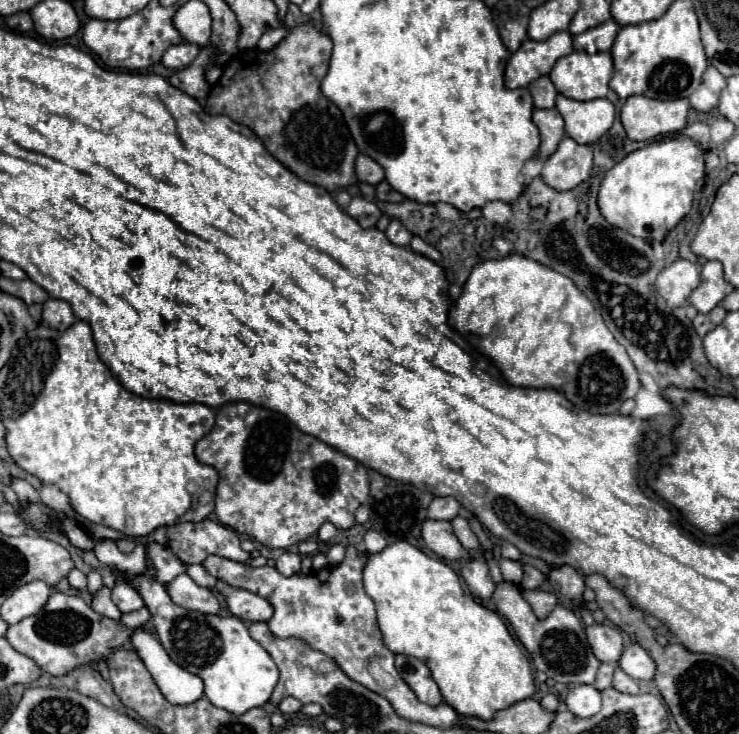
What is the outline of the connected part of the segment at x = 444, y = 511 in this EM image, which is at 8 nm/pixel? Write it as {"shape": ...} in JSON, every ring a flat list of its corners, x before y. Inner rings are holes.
{"shape":[[435,497,429,505,429,519,435,521,453,521,459,513,461,505,453,497]]}

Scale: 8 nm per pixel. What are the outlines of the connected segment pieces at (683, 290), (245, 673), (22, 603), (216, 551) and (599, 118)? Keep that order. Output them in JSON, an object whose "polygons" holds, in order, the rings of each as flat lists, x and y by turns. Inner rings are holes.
{"polygons":[[[677,259,657,275,655,289,667,301,669,307,681,307,685,305,697,283,699,267,687,259]],[[139,575,133,585,139,589,145,605,151,611,155,631,167,655,185,671,197,675,205,683,205,697,233,715,243,715,249,709,261,707,269,701,277,681,279,669,271,655,251,639,245,623,237,617,205,615,175,605,165,587,151,577]],[[33,581,27,585,21,585,3,605,1,605,1,617,7,623,19,623,21,619,35,615,41,611,41,607,47,603,51,595,51,587,41,581]],[[205,519,201,523,177,523,177,525,169,525,169,527,159,527,153,533,153,539,167,545,185,565,203,563,207,555,219,555,219,557,227,557,233,561,241,561,241,563,249,561,249,553,241,549,235,531,221,523,215,523,211,519]],[[557,95,555,109,565,121,565,133,585,145,601,139,611,129,615,117,615,107,607,99,575,101,565,95]]]}

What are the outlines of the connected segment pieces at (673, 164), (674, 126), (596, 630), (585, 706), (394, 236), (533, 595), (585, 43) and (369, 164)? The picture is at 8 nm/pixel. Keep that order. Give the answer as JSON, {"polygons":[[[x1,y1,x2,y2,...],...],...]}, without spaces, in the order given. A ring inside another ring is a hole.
{"polygons":[[[681,135,677,139,653,141,643,149,629,153,605,173,597,205,601,215,615,227,621,227,645,241,661,241,667,231,671,231,689,213,696,183,701,183,704,177,703,151,689,137]],[[629,97,621,107,621,123,633,141,649,141,657,135,681,131,687,123,689,101,659,101,649,97]],[[589,625,585,629,589,645,601,663,617,663,623,653,621,631,609,625]],[[577,685,569,689,565,703,575,717,593,717,601,709,601,693,593,685]],[[393,219,393,221,389,223,385,235,387,235,387,239,389,239,391,243,395,243,395,245,403,245,403,247,407,247,409,241,411,241,411,237,413,237,413,235,401,225,401,221,397,221,397,219]],[[519,585,519,591,521,595,525,597,525,601,531,605,533,613,539,617,539,619,545,619,557,605,557,597,553,593,543,593,543,591,529,591,529,589,523,589]],[[609,19,589,31,583,31,573,37,573,47,575,51,585,51,585,53,599,53,599,51,609,51,615,37,617,37,619,25]],[[367,155,357,157,355,173,357,173,357,179,361,183,369,183,369,185,377,185,377,183,381,183,385,179,383,167,379,163,375,163,373,159,369,159]]]}

